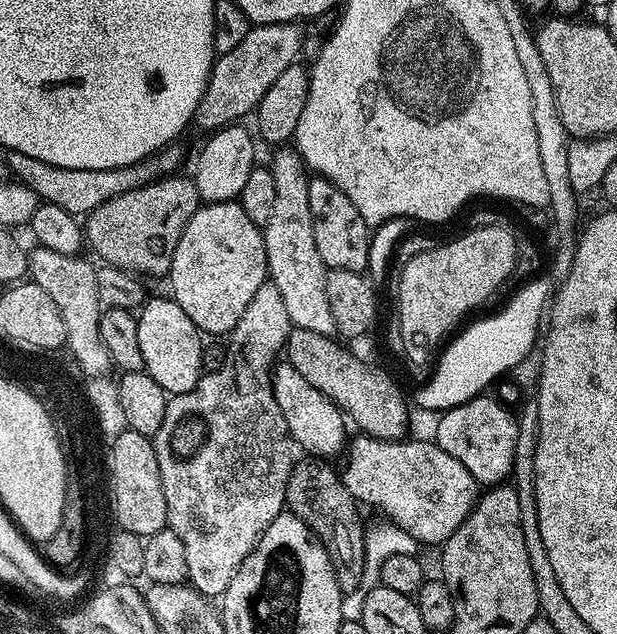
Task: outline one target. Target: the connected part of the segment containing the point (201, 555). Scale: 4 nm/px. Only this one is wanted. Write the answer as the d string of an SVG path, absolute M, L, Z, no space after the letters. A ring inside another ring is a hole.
M268 279L256 290L256 295L252 295L252 303L248 303L244 315L240 315L240 323L236 323L236 327L228 334L225 342L226 358L222 366L211 373L203 372L192 391L175 393L167 400L164 415L178 413L180 417L190 409L198 411L200 403L218 403L218 421L222 421L222 417L226 417L228 421L228 429L224 433L226 439L222 439L220 431L218 441L222 445L214 445L220 453L220 471L214 473L192 469L208 461L204 457L212 457L210 451L202 453L202 457L182 467L172 467L174 463L166 463L164 457L168 455L162 453L162 439L166 437L162 433L168 433L170 417L164 417L164 423L160 423L160 431L156 431L152 438L156 459L160 463L160 481L164 483L164 499L168 503L168 528L176 531L176 535L180 535L184 543L189 584L207 599L221 598L228 583L236 579L236 571L240 571L244 559L250 557L250 552L264 535L264 531L268 531L272 519L276 519L286 509L286 484L296 460L296 446L294 436L288 431L288 423L284 423L284 415L276 403L270 375L280 354L285 350L291 328L284 299L281 298L280 291L276 291L274 282Z

